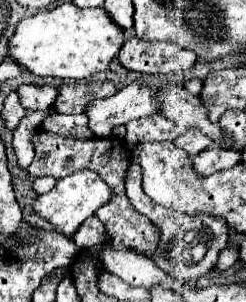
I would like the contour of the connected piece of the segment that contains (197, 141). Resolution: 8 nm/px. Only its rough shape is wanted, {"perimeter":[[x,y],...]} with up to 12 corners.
{"perimeter":[[187,130],[175,140],[183,152],[195,156],[211,146],[201,130]]}

